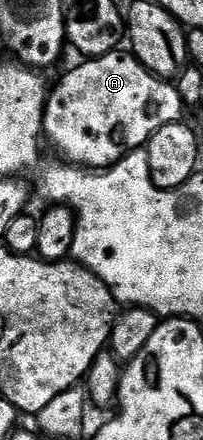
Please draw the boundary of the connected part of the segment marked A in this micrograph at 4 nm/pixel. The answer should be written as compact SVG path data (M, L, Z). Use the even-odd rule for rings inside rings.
M120 49L111 51L102 58L78 61L74 70L69 70L57 82L57 87L48 91L45 100L44 137L62 154L66 163L77 168L108 168L120 158L126 158L133 150L142 149L163 124L182 121L187 107L172 81L153 74L131 52L121 54Z

